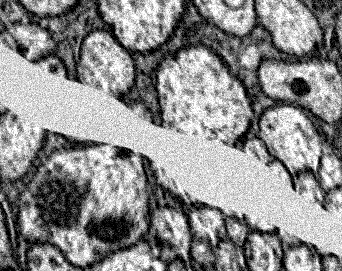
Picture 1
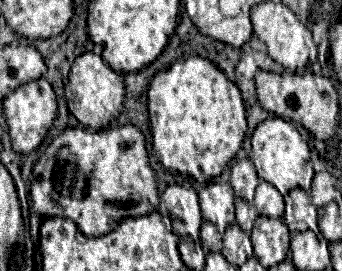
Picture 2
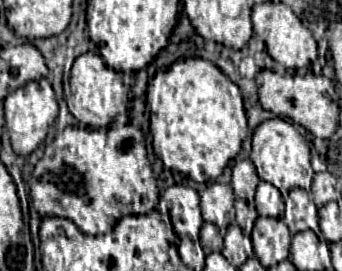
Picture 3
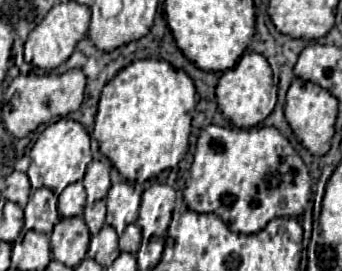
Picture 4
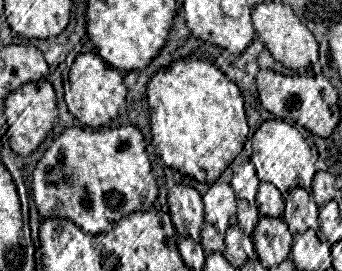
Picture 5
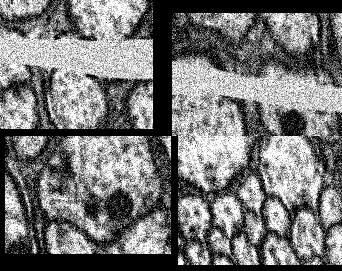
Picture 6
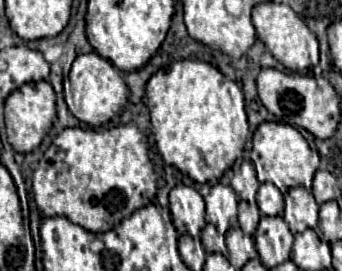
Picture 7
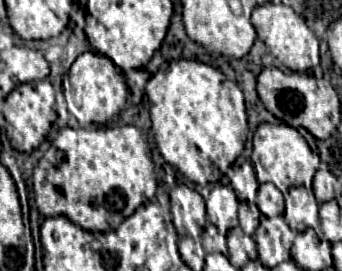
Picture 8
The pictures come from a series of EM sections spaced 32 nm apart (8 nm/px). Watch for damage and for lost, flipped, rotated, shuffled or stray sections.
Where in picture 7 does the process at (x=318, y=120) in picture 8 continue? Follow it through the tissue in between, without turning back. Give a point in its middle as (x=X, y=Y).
(x=300, y=100)

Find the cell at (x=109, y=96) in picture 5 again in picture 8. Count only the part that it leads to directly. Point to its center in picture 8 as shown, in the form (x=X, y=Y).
(x=98, y=90)

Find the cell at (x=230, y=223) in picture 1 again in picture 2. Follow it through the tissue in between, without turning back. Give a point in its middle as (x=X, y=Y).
(x=246, y=215)

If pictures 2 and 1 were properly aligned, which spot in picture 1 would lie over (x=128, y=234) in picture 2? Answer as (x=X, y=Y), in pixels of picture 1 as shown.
(x=113, y=266)

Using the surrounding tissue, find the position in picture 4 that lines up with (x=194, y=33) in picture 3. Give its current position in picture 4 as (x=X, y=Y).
(x=147, y=33)

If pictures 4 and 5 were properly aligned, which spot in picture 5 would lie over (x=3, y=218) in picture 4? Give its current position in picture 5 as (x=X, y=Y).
(x=338, y=218)

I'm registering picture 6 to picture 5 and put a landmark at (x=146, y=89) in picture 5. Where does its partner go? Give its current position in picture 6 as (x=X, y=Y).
(x=127, y=101)

